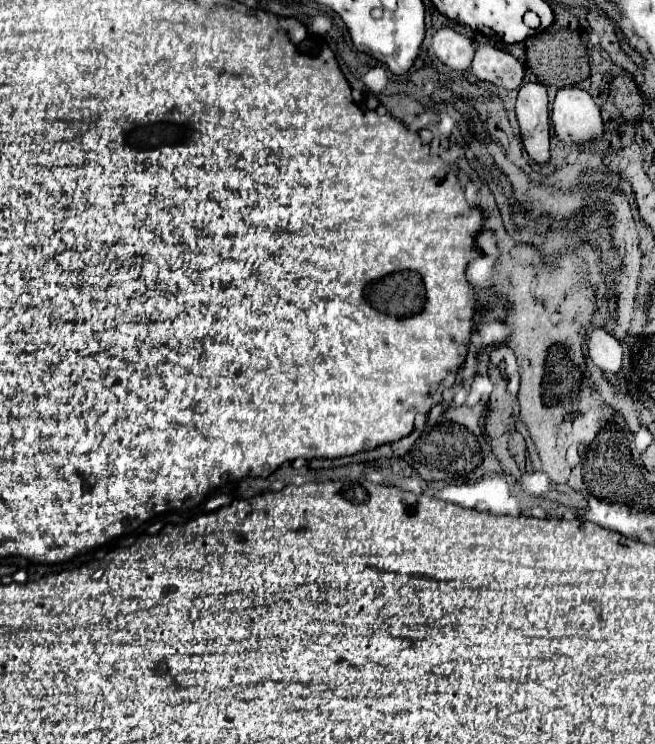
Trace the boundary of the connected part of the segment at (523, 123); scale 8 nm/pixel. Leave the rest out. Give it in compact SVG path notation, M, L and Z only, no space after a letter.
M524 83L518 89L516 117L528 155L536 163L548 161L548 95L542 83Z

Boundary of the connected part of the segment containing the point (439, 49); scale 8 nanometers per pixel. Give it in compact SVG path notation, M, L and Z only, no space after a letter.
M440 27L432 37L432 49L436 57L448 65L450 69L464 71L470 67L470 59L474 55L472 41L464 35L456 33L450 27Z

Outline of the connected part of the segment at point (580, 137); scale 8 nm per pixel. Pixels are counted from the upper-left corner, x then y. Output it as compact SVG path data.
M578 87L558 89L552 103L552 123L566 145L582 145L598 139L604 131L600 109L588 91Z

